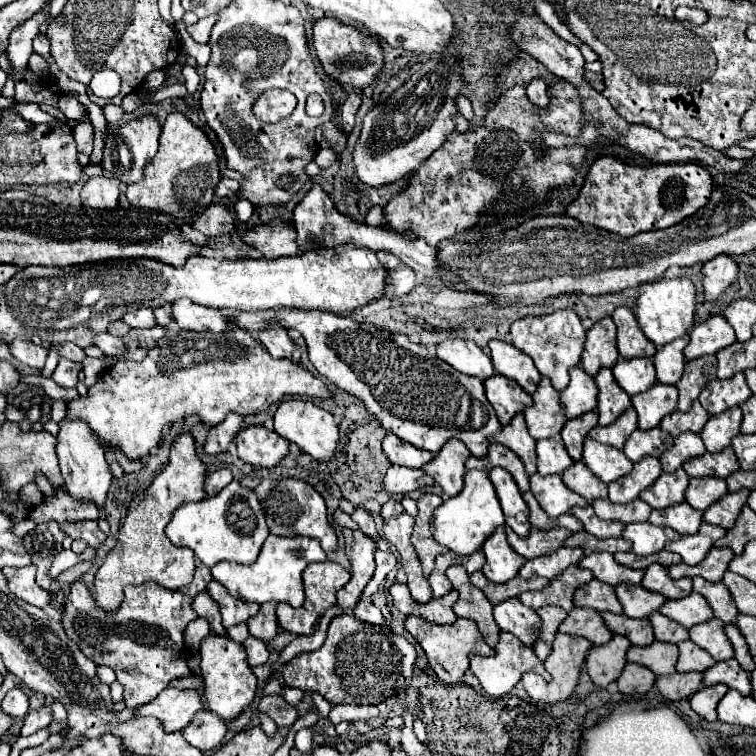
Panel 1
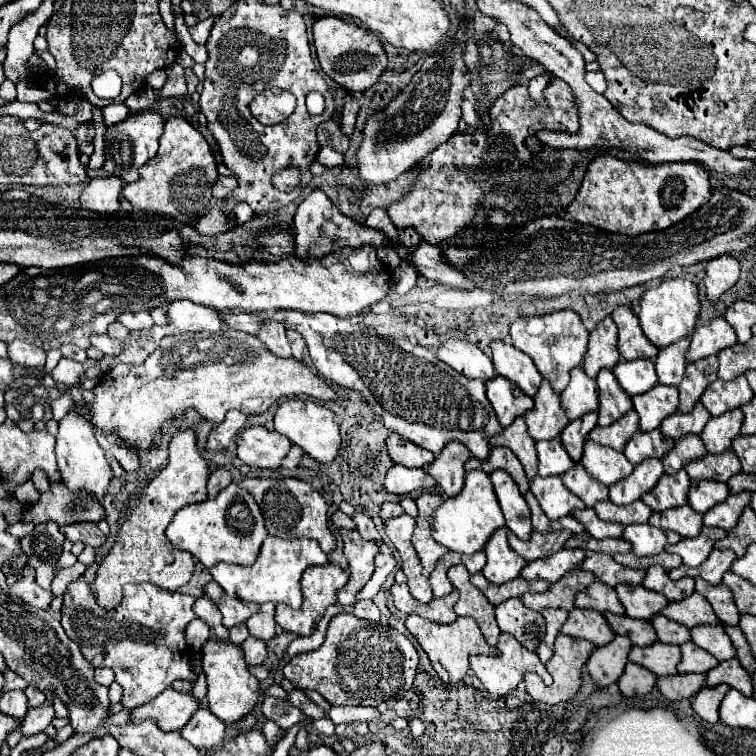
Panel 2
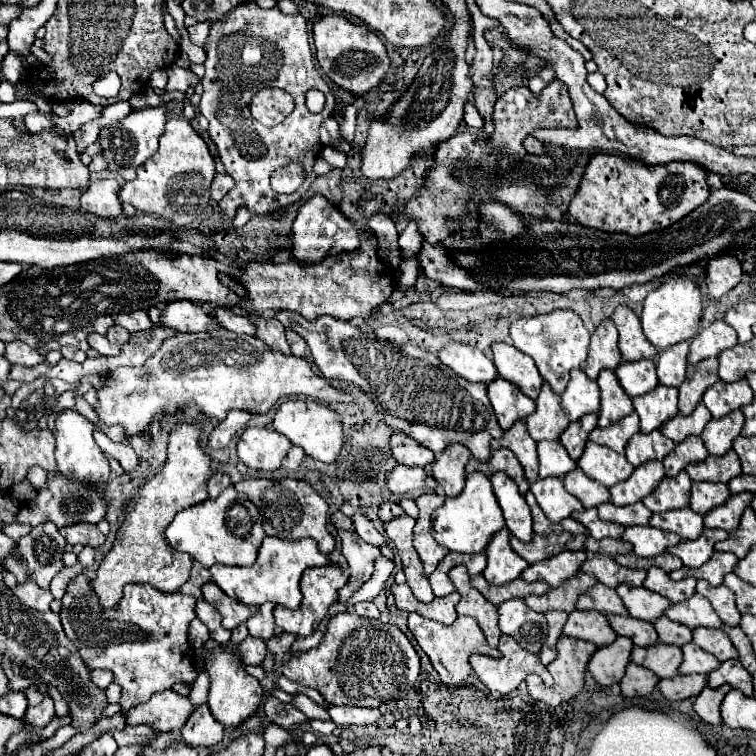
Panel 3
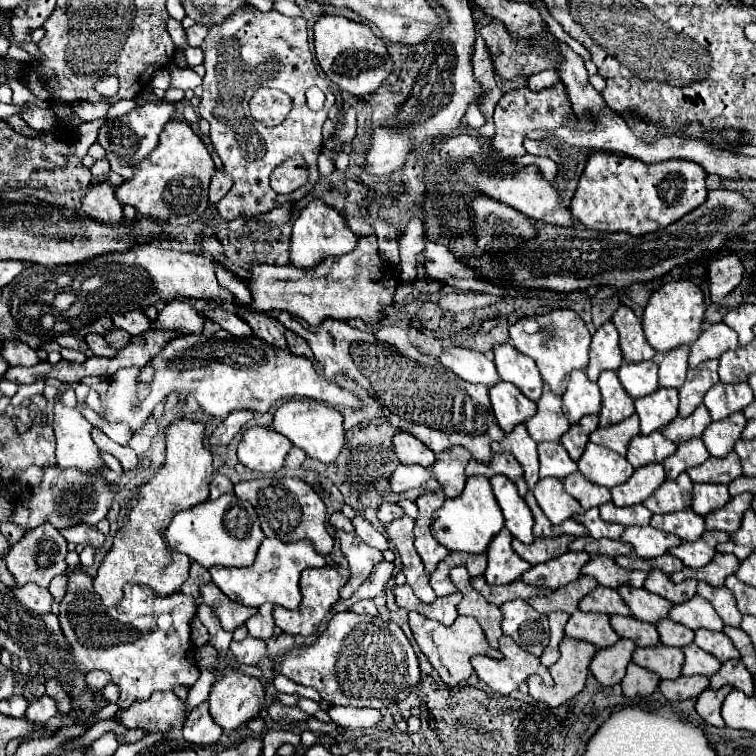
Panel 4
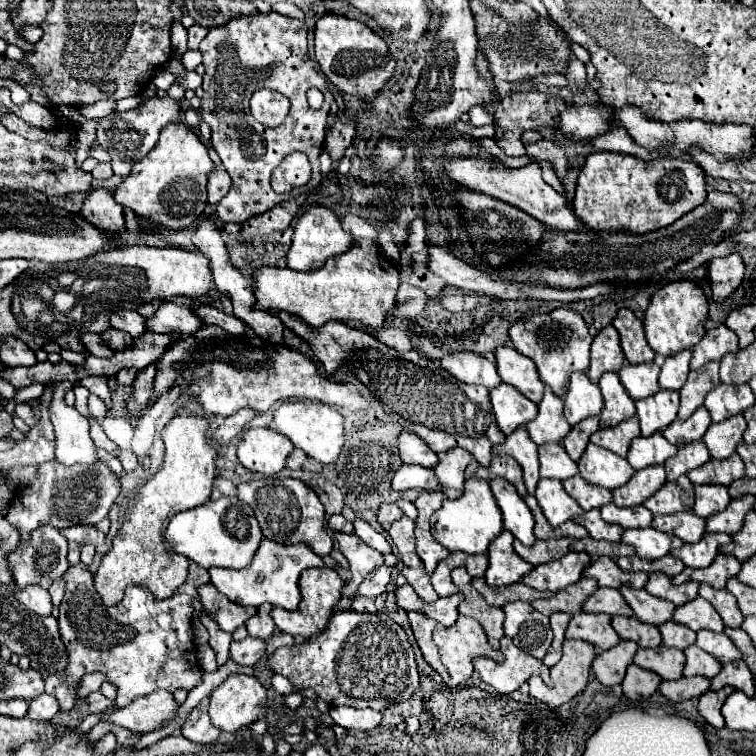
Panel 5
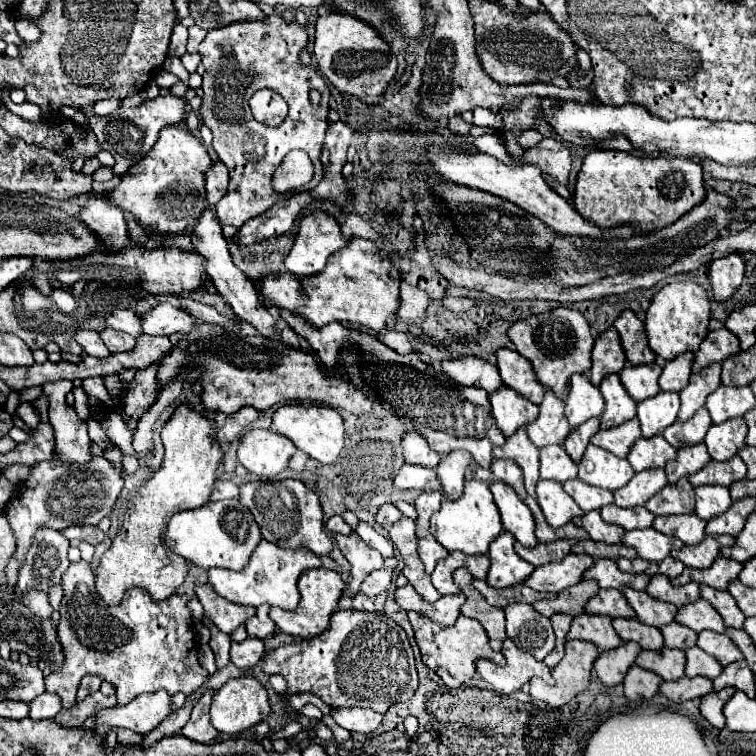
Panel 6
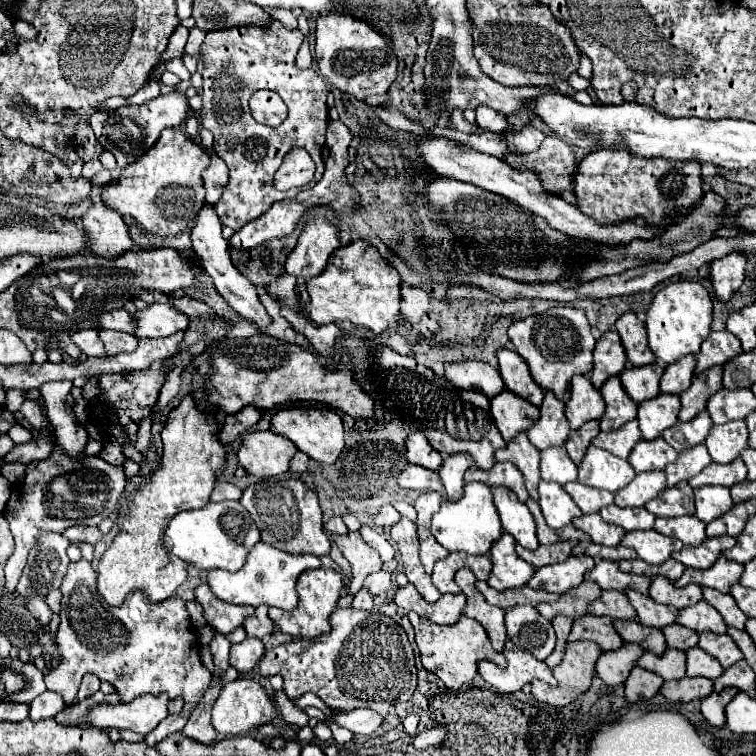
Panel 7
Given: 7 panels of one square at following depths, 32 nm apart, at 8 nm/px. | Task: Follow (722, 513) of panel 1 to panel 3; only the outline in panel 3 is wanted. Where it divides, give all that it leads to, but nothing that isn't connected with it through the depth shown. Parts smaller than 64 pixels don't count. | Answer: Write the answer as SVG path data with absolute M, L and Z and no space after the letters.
M750 492L730 496L730 502L726 502L726 506L718 506L718 510L710 510L710 514L706 514L704 526L734 532L738 528L738 524L740 524L742 512L750 506L750 502L752 502Z

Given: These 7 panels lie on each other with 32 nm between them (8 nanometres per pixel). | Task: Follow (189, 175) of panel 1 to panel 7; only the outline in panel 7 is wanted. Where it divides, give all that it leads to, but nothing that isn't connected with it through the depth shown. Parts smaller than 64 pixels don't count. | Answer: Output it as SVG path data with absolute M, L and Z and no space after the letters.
M174 128L174 130L162 130L158 142L142 154L136 162L128 164L116 180L104 186L102 190L102 202L106 208L116 210L122 216L130 216L138 228L142 228L148 234L168 238L176 236L180 232L188 232L194 226L194 214L204 206L204 186L202 186L202 170L210 164L210 158L206 150L196 144L192 138L184 134L184 128Z

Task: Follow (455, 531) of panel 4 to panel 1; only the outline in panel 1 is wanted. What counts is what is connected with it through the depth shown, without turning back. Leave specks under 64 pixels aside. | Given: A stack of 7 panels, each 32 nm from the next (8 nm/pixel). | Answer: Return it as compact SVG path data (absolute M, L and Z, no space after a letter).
M468 470L464 476L464 488L460 494L448 498L432 518L432 536L442 546L462 556L468 556L482 548L486 538L504 524L502 508L498 506L498 498L494 494L494 486L486 472L482 470Z

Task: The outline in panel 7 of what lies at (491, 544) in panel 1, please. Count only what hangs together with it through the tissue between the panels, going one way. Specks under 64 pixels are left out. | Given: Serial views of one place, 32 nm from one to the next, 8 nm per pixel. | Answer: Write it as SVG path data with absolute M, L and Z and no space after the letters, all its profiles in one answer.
M502 534L502 538L492 546L490 556L494 568L488 578L488 584L496 590L522 588L534 576L534 566L518 558L516 542L510 534Z

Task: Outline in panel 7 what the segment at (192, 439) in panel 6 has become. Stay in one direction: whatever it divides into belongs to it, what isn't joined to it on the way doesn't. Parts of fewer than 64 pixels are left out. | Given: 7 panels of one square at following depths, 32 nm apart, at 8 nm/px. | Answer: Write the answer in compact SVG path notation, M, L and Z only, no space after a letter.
M190 394L170 412L162 428L162 444L160 468L138 488L128 504L128 514L122 520L114 544L104 552L98 564L98 590L110 606L120 606L134 590L144 592L148 600L156 604L174 596L178 586L186 582L186 562L162 546L162 536L178 512L204 508L210 502L216 472L226 460L226 448L218 440L218 416L200 410Z

